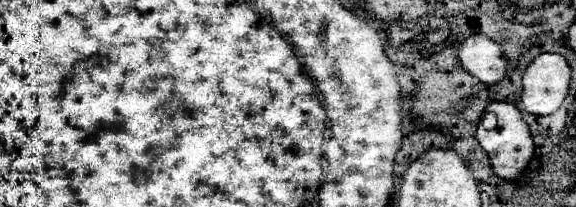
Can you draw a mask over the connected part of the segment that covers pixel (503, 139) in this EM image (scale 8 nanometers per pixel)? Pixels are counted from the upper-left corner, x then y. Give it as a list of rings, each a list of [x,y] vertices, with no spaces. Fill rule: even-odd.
[[[494,100],[486,106],[486,110],[494,112],[498,116],[498,124],[496,124],[494,130],[478,128],[476,138],[478,138],[480,146],[484,148],[484,152],[488,154],[490,164],[494,168],[494,174],[498,174],[504,180],[514,180],[524,172],[524,168],[528,166],[528,162],[534,154],[534,142],[532,142],[532,136],[530,136],[530,128],[528,128],[528,124],[524,122],[520,110],[514,104]]]

